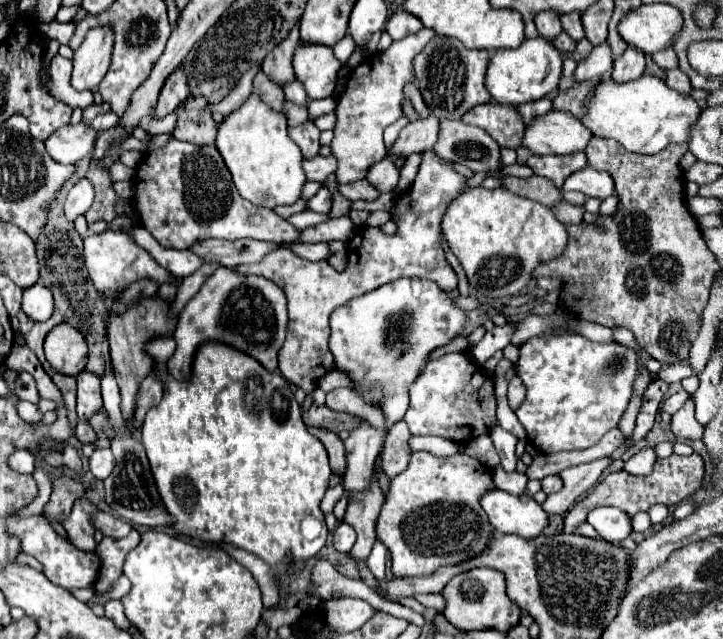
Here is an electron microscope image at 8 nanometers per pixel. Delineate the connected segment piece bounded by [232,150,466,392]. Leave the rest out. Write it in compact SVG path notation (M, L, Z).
M432 150L422 152L422 164L412 188L402 194L396 206L390 210L398 224L394 236L384 234L380 227L362 226L354 238L348 240L348 266L344 272L336 272L328 262L310 262L296 256L292 250L274 250L260 264L234 266L236 274L266 276L278 284L288 300L288 334L278 354L278 368L282 376L300 386L304 392L316 388L316 380L334 368L334 358L328 350L328 316L334 308L346 304L350 298L366 294L382 284L398 278L428 278L440 288L450 290L458 284L456 272L446 262L440 246L440 220L448 204L464 190L466 178L458 174L450 160L438 158Z

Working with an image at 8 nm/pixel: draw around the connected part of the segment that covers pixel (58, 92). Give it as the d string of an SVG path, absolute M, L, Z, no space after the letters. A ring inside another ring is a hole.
M56 54L48 68L48 90L56 100L66 102L72 108L86 108L86 96L82 92L76 92L70 86L70 74L72 74L72 60L62 58Z

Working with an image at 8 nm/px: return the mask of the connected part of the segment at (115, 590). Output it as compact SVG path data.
M120 576L116 582L114 582L114 586L112 586L112 590L108 592L108 594L104 594L102 598L100 596L94 596L92 600L90 600L90 604L104 604L104 602L108 602L108 600L120 600L122 596L126 596L130 592L130 580L126 578L126 576Z

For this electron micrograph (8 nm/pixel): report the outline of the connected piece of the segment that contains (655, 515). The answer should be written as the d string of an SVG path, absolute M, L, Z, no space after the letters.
M656 504L656 506L652 506L652 510L648 514L650 514L652 524L662 524L668 518L668 508L664 504Z

